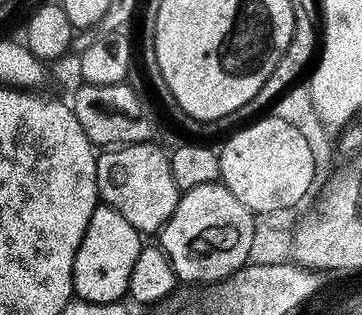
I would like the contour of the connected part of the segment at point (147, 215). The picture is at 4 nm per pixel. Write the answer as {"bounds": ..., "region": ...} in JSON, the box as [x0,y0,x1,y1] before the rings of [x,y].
{"bounds":[96,142,182,236],"region":[[[155,142],[128,143],[124,147],[104,149],[96,156],[96,194],[102,200],[103,206],[118,209],[130,225],[139,231],[141,236],[155,236],[170,221],[174,209],[178,205],[182,192],[174,185],[174,173],[170,173],[169,152],[155,147]]]}

